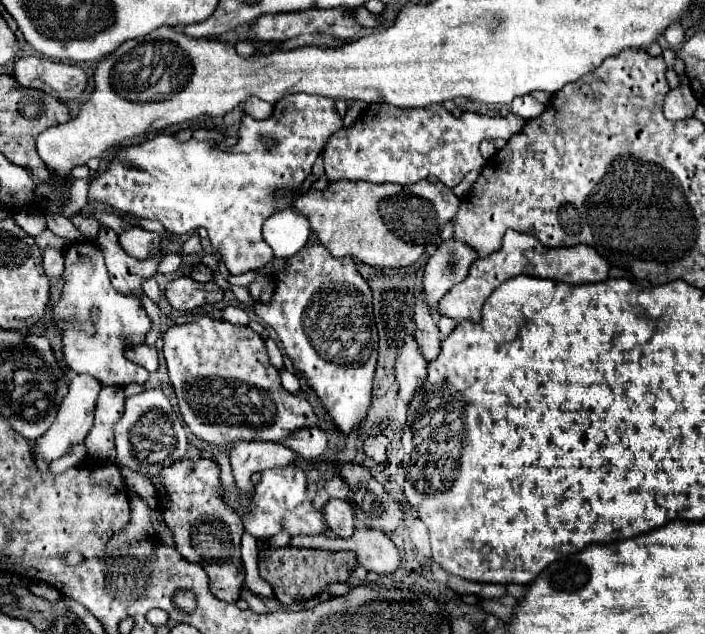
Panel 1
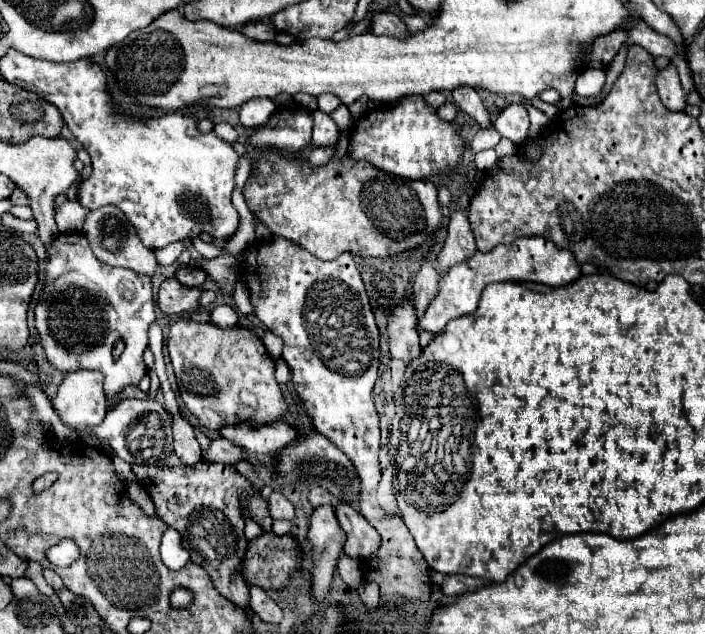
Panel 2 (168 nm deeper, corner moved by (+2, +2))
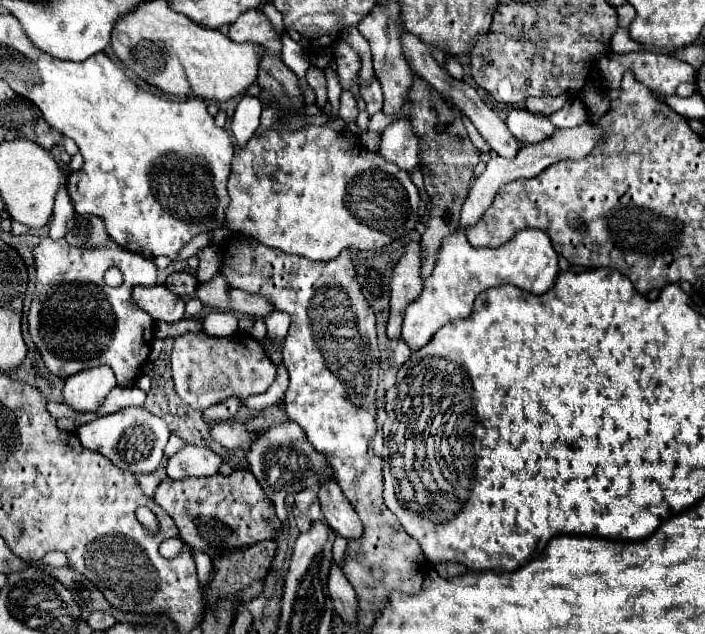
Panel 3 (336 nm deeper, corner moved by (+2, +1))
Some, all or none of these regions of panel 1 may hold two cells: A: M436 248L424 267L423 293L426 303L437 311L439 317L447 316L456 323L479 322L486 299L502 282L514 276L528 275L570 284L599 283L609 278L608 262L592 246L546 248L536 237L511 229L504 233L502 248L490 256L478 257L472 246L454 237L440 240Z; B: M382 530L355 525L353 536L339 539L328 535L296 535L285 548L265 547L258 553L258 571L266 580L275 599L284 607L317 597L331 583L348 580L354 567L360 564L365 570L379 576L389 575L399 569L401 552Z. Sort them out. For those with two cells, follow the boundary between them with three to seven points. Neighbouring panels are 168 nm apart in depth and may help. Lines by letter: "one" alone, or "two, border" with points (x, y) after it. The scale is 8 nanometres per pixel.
A: two, border (479, 257), (467, 269), (464, 279), (460, 283), (455, 284), (439, 300), (436, 309)
B: two, border (290, 545), (300, 548), (322, 548), (332, 551), (347, 549), (357, 562)

